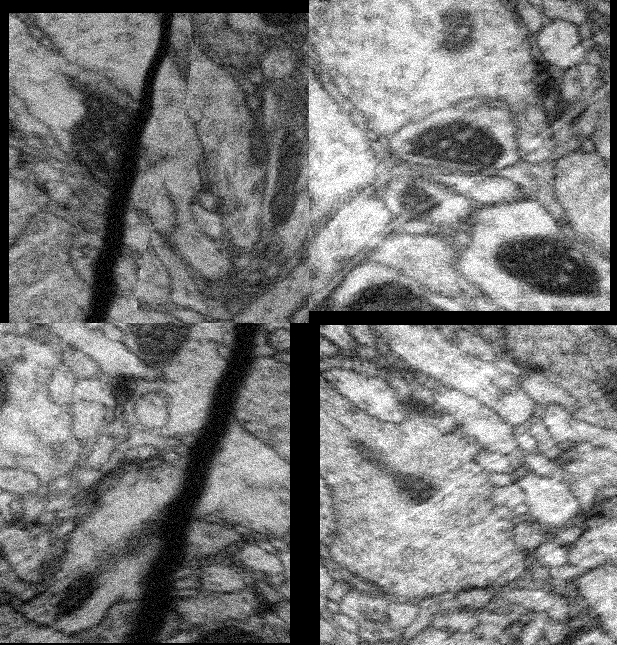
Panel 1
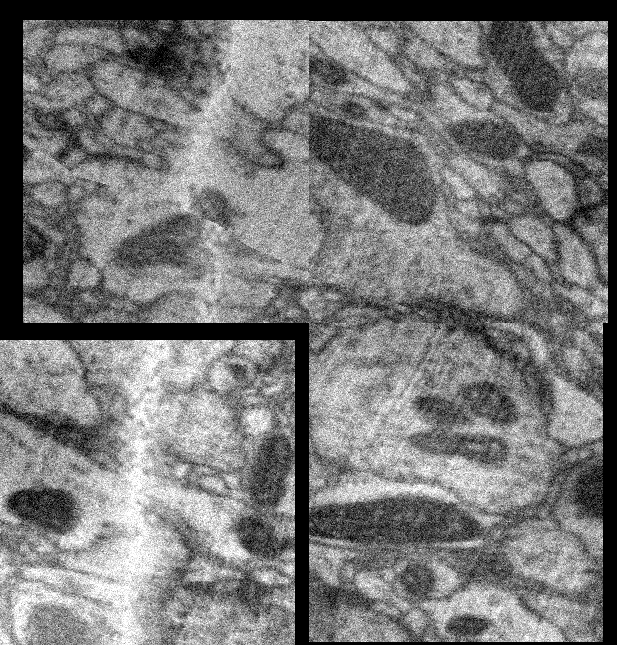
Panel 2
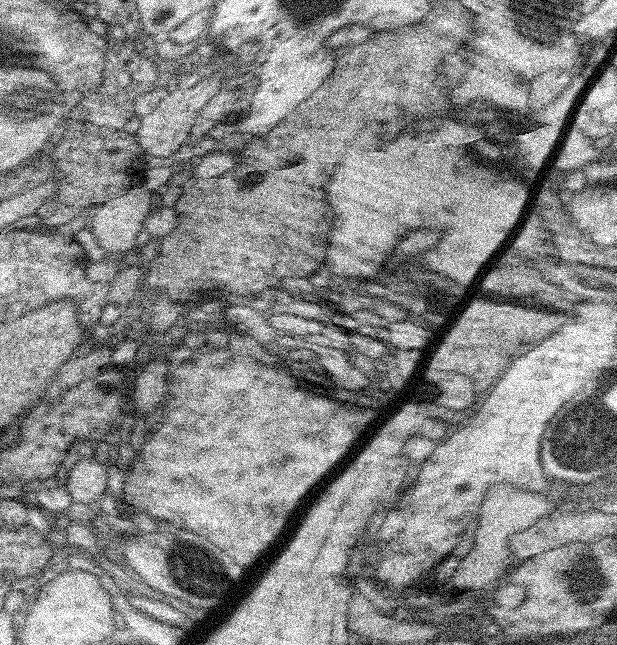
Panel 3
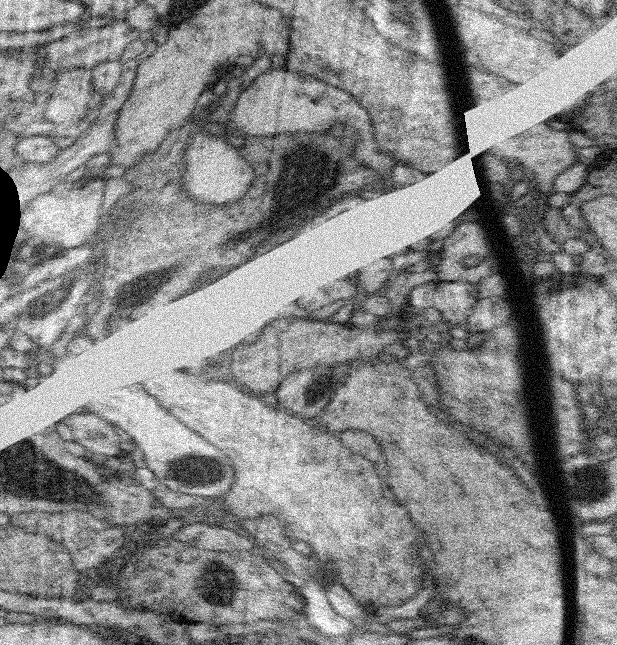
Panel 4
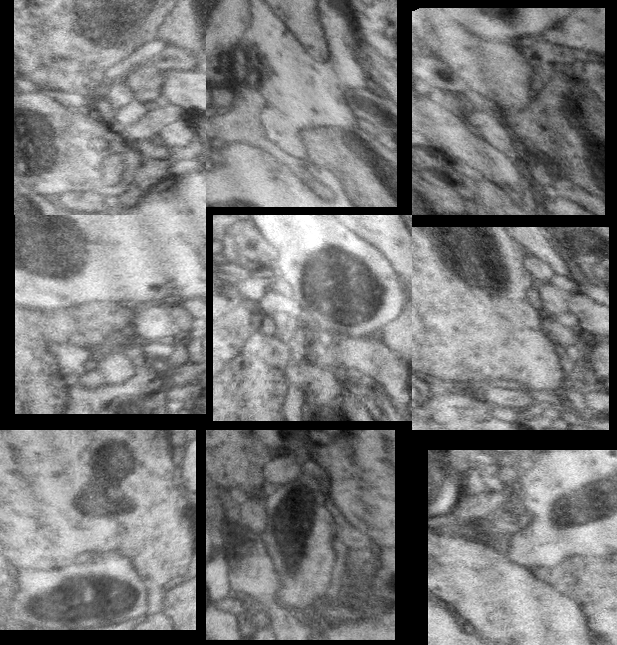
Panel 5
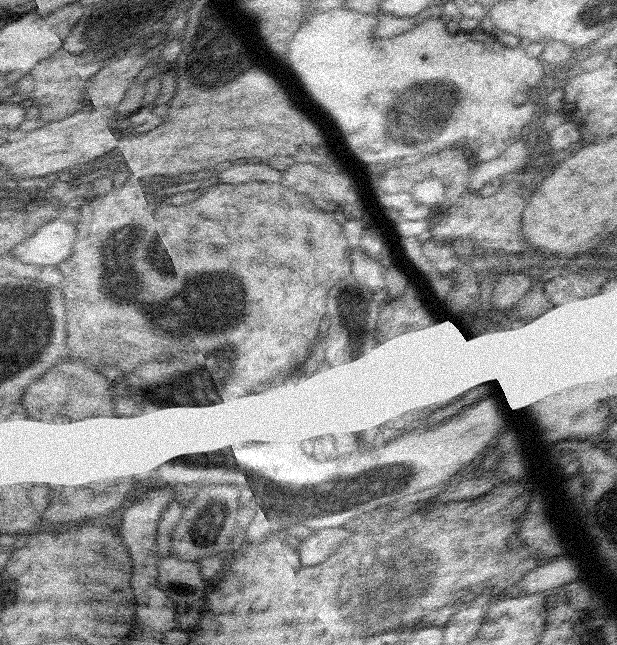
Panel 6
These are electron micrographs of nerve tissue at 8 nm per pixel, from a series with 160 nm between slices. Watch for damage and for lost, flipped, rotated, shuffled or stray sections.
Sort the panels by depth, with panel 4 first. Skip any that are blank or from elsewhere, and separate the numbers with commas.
4, 3, 1, 5, 2, 6

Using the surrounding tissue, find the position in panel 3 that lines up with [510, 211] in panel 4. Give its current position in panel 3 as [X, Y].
[167, 276]

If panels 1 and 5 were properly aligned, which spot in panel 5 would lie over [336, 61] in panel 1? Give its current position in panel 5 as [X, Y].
[343, 507]

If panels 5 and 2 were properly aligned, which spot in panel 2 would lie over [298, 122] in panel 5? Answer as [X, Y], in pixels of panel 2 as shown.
[265, 103]

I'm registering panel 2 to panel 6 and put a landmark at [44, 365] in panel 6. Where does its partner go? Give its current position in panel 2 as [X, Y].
[553, 515]

